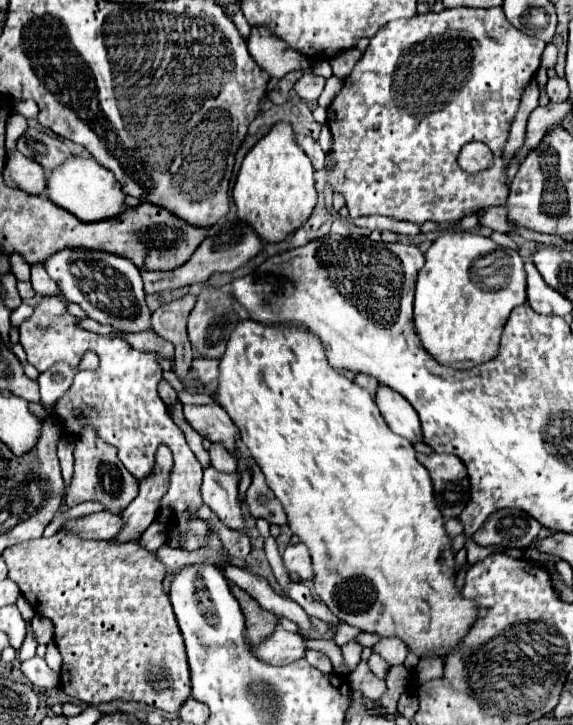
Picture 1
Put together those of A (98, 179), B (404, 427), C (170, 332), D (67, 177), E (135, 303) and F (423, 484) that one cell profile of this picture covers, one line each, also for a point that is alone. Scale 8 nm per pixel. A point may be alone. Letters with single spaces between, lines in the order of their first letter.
A D
B
C
E
F

